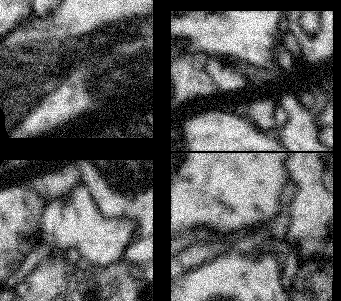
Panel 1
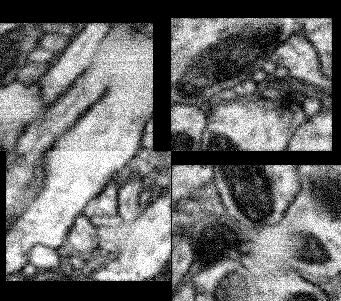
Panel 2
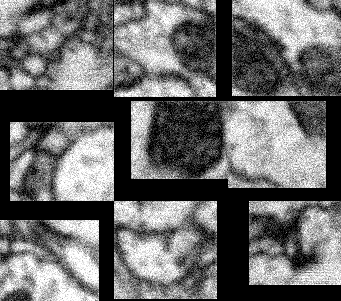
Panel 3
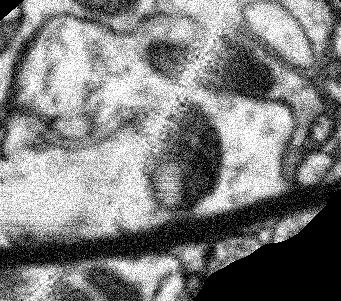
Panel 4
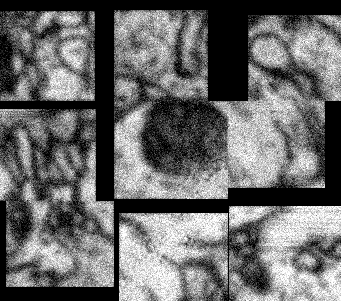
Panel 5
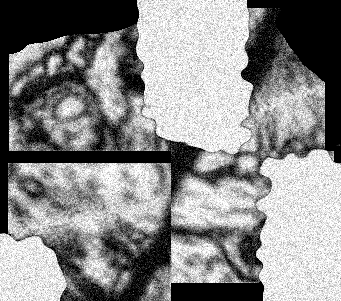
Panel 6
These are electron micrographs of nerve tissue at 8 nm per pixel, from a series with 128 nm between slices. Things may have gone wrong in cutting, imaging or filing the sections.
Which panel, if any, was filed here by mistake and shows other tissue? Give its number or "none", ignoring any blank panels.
2

